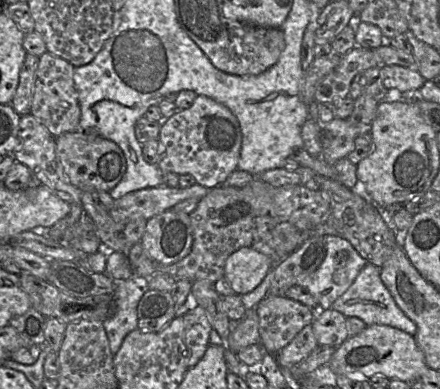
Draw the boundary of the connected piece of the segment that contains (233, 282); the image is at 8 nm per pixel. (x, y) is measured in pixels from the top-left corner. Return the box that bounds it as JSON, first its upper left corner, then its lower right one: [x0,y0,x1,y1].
[224,247,274,295]

